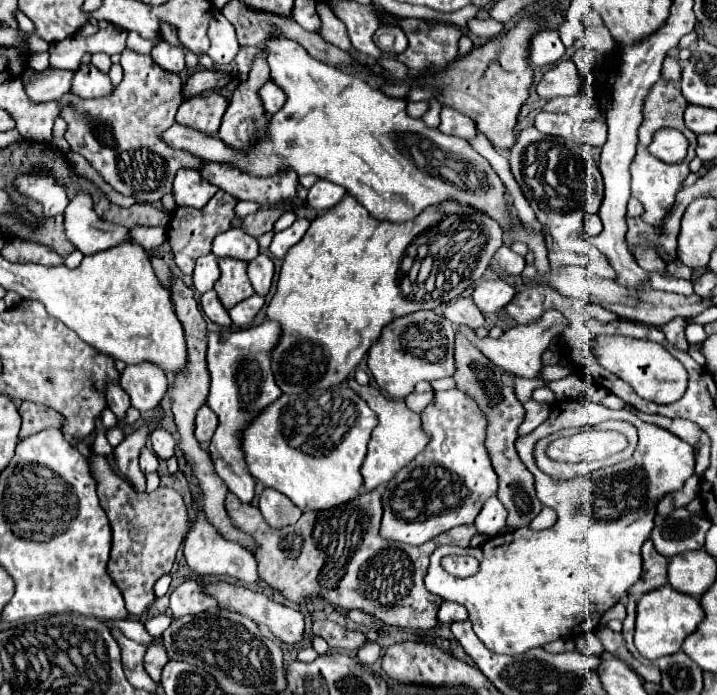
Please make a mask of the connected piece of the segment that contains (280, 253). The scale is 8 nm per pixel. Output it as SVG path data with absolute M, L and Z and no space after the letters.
M297 217L297 221L295 221L289 229L275 233L275 237L273 237L271 245L269 245L269 251L271 251L277 259L283 259L285 253L287 253L287 249L291 249L295 243L301 241L301 237L305 235L307 227L309 227L309 221L307 221L305 217Z

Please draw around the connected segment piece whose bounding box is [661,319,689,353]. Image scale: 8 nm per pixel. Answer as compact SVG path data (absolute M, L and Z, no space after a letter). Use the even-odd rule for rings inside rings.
M675 319L675 321L667 323L667 325L663 325L661 331L665 333L665 337L667 337L667 341L671 345L675 345L677 349L681 349L685 353L689 351L689 343L685 339L685 319Z

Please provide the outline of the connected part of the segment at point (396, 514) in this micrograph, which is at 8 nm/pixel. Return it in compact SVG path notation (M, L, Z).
M459 389L439 391L439 393L435 393L435 399L423 409L421 421L423 421L423 429L431 435L429 445L425 447L425 451L421 451L409 465L405 465L405 467L387 483L387 491L383 493L383 523L381 523L381 535L383 535L383 539L407 543L407 545L423 545L425 541L437 537L437 535L443 533L443 531L449 531L451 527L457 527L457 525L471 525L471 523L475 521L475 517L479 515L479 511L483 509L483 503L485 503L491 495L497 495L497 489L499 489L499 477L495 475L495 469L491 467L491 459L489 459L487 447L485 447L487 415L483 415L483 411L481 411L481 407L475 403L475 399L471 399L467 393L463 393L463 391L459 391Z

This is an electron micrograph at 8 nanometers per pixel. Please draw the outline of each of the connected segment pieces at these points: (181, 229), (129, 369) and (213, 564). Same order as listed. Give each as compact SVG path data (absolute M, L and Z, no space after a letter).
M219 191L211 197L211 201L199 211L199 209L193 209L193 207L177 207L173 217L171 217L171 223L167 227L167 241L173 249L173 255L175 255L175 263L177 267L185 273L185 275L191 275L193 273L193 267L195 267L195 261L197 257L201 255L207 255L211 253L211 243L215 239L215 235L227 231L231 227L231 219L235 217L233 213L233 207L235 207L237 199L225 191Z
M155 363L127 365L121 373L121 387L131 397L131 407L141 413L153 411L167 393L167 375Z
M199 515L195 519L195 525L191 529L191 533L185 539L185 547L183 547L183 555L187 559L187 565L199 573L199 575L231 575L239 580L247 583L257 583L261 587L265 587L265 582L261 580L257 572L257 563L252 553L243 547L239 547L239 543L227 541L223 539L209 523L203 515Z

